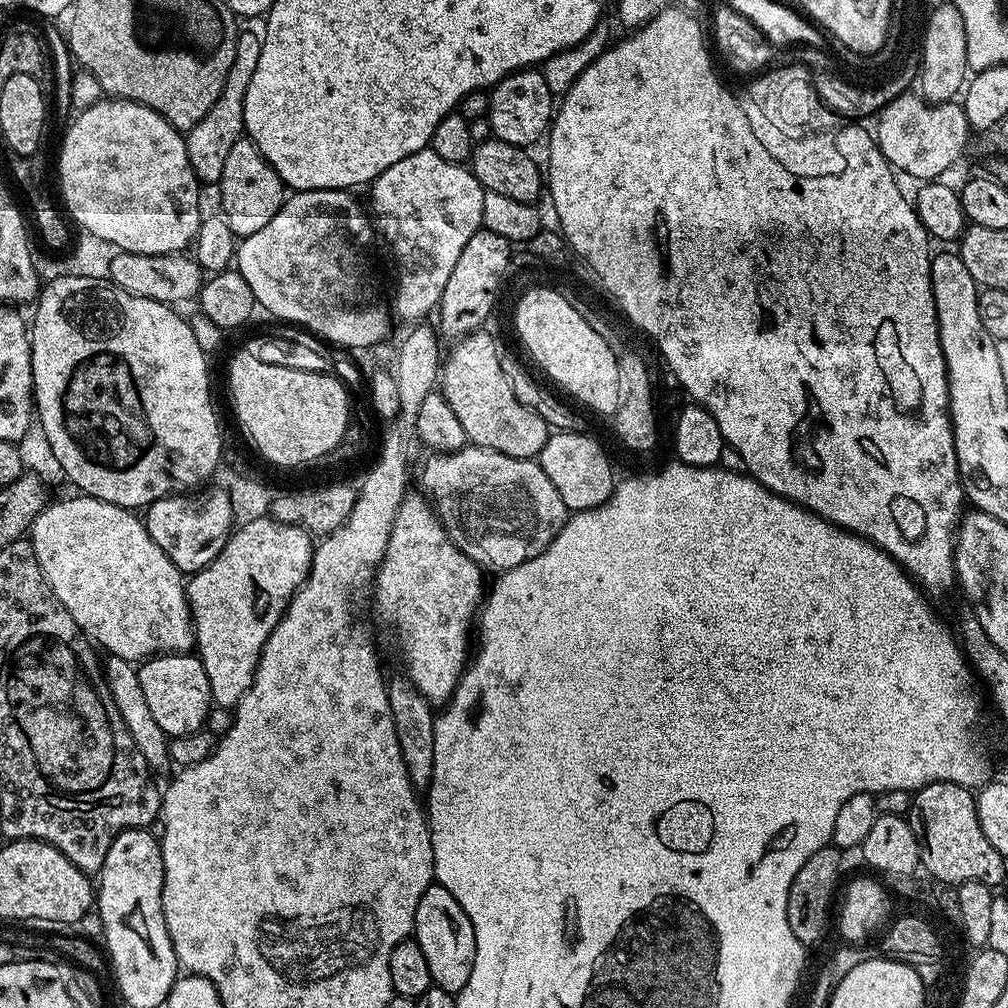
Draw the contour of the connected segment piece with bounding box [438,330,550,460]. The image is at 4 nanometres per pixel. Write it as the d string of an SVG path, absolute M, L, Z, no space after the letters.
M488 330L471 332L451 345L452 353L445 355L439 370L438 388L446 398L450 410L462 422L465 441L469 445L494 450L498 454L510 454L510 458L530 460L539 457L542 446L546 446L550 435L550 425L533 408L528 408L514 394L504 373L502 355L496 349L496 340Z

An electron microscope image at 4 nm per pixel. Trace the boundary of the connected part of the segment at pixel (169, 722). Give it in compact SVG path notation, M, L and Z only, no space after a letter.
M169 652L149 656L139 665L138 682L142 682L142 694L150 705L150 711L168 737L192 736L199 728L205 727L208 712L214 705L210 694L210 678L206 678L199 655Z

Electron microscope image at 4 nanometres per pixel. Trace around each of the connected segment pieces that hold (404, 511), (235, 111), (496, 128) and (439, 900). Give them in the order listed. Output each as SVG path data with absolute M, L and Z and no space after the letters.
M405 495L396 511L388 535L388 548L380 559L374 577L374 604L380 607L380 616L392 624L400 652L404 655L404 668L412 685L433 705L443 705L452 697L452 691L470 659L468 635L473 635L474 621L486 595L485 573L448 537L444 523L436 515L431 503L423 495Z
M241 31L236 37L236 53L234 62L230 62L230 74L226 74L226 82L222 86L222 94L218 94L218 102L210 106L206 118L187 129L186 143L188 157L192 169L205 185L219 185L222 178L222 166L226 163L226 154L230 154L230 146L245 135L244 103L246 102L246 86L250 86L250 78L254 78L254 66L258 66L258 54L262 54L261 37L252 32Z
M535 67L512 72L502 78L491 89L488 97L487 118L493 137L502 142L521 146L532 146L536 139L547 133L554 115L554 97L550 86L546 86L543 71Z
M432 883L426 894L422 894L422 902L418 902L414 939L418 946L422 946L422 954L426 954L426 966L430 966L433 985L453 994L460 993L474 966L474 926L470 926L466 910L458 906L458 898L441 884Z

